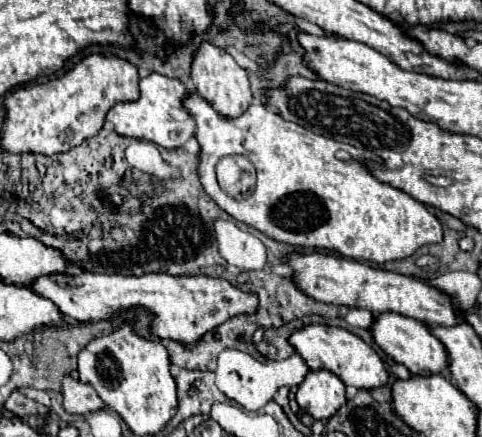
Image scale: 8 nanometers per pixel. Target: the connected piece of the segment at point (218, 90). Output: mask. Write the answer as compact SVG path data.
M206 40L200 42L198 50L194 52L192 66L190 66L190 80L192 80L192 86L198 90L198 94L208 98L212 102L212 106L224 118L240 116L252 102L252 92L250 92L250 84L248 84L248 72L244 68L240 68L226 50L214 46L214 44L206 42Z

